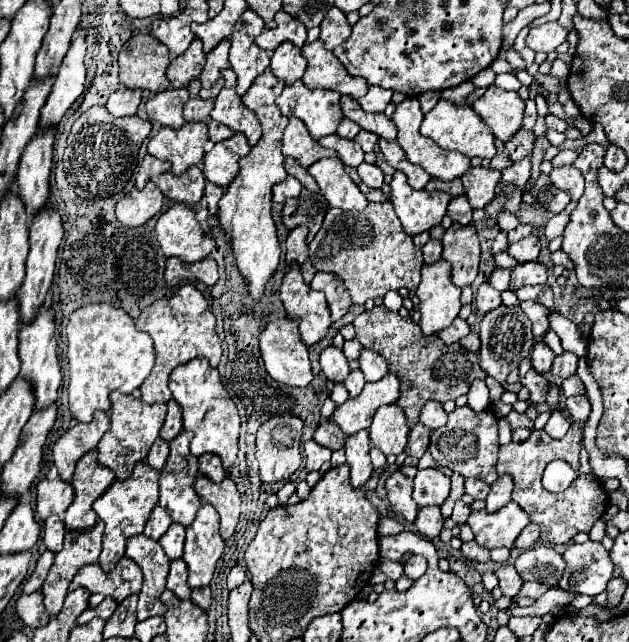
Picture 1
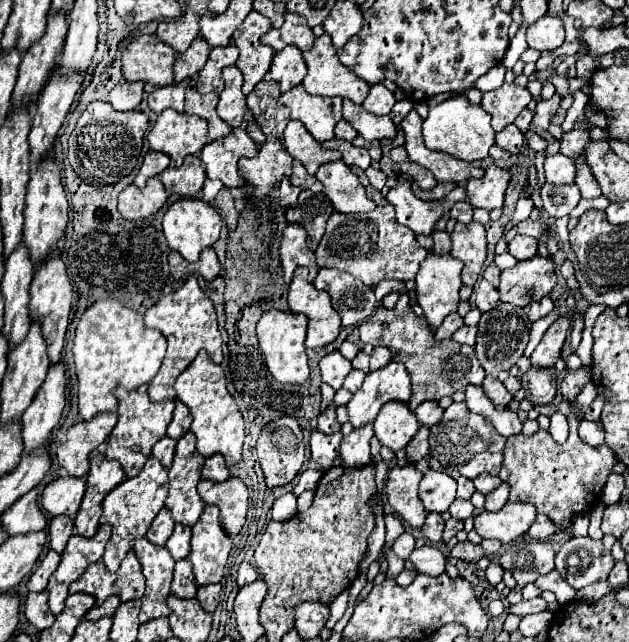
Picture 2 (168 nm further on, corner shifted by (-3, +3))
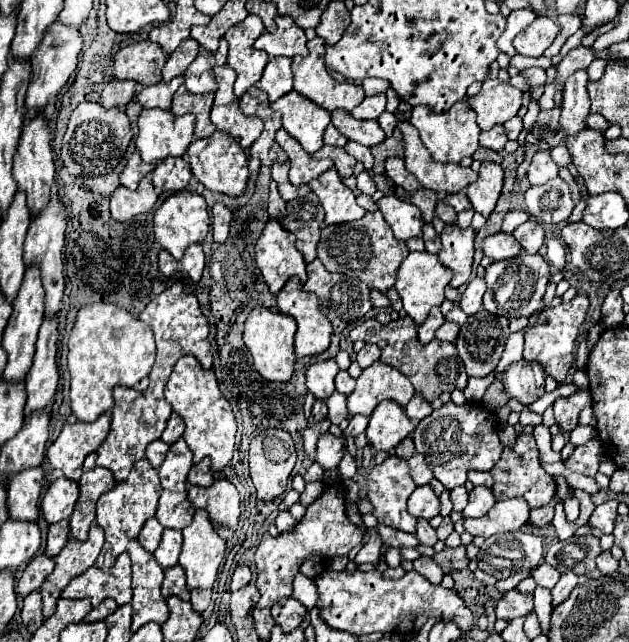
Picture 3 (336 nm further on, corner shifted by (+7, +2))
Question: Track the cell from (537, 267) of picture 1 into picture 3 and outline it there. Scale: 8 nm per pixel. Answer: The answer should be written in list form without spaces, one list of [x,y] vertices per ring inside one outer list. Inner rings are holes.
[[[521,251],[517,257],[507,259],[507,261],[495,261],[487,267],[485,273],[485,283],[487,283],[487,291],[483,297],[483,307],[489,313],[495,315],[505,315],[509,319],[513,317],[531,317],[535,311],[543,309],[543,293],[549,281],[549,263],[539,255],[529,255],[525,251]]]

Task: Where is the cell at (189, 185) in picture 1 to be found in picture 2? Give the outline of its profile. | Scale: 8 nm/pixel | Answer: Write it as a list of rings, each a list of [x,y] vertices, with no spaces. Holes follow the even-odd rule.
[[[187,156],[179,168],[167,168],[161,174],[165,190],[179,196],[195,196],[205,182],[205,168],[197,156]]]

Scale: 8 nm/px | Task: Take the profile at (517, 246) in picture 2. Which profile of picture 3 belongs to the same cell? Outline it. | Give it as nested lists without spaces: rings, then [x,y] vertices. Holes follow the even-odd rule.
[[[495,233],[495,235],[491,235],[491,237],[487,237],[483,241],[483,251],[493,261],[501,261],[501,259],[511,259],[511,257],[519,255],[521,245],[517,245],[517,241],[515,241],[513,235]]]

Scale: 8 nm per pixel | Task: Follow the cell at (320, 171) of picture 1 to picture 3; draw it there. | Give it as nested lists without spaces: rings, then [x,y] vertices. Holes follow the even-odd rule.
[[[327,169],[325,173],[321,173],[321,177],[313,179],[309,187],[319,197],[325,209],[327,225],[355,221],[365,215],[365,209],[355,203],[353,191],[347,185],[343,185],[337,169]]]

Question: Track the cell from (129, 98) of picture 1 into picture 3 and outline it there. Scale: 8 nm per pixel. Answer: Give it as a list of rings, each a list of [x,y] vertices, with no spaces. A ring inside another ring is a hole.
[[[111,79],[103,93],[101,93],[101,105],[105,105],[107,109],[117,107],[117,109],[125,109],[127,103],[133,99],[133,81],[119,81],[119,79]]]

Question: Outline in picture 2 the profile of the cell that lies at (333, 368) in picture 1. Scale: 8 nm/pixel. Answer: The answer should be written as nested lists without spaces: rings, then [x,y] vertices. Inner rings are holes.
[[[335,350],[319,360],[319,370],[321,370],[321,380],[331,388],[339,390],[343,386],[345,376],[351,372],[351,362],[345,360],[339,350]]]

